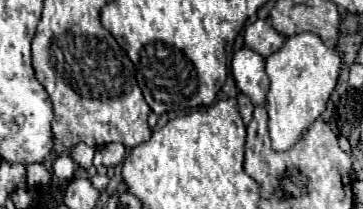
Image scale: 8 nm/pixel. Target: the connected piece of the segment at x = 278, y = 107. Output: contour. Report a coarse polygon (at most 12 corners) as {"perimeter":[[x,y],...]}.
{"perimeter":[[315,33],[267,57],[271,147],[325,111],[341,55]]}

